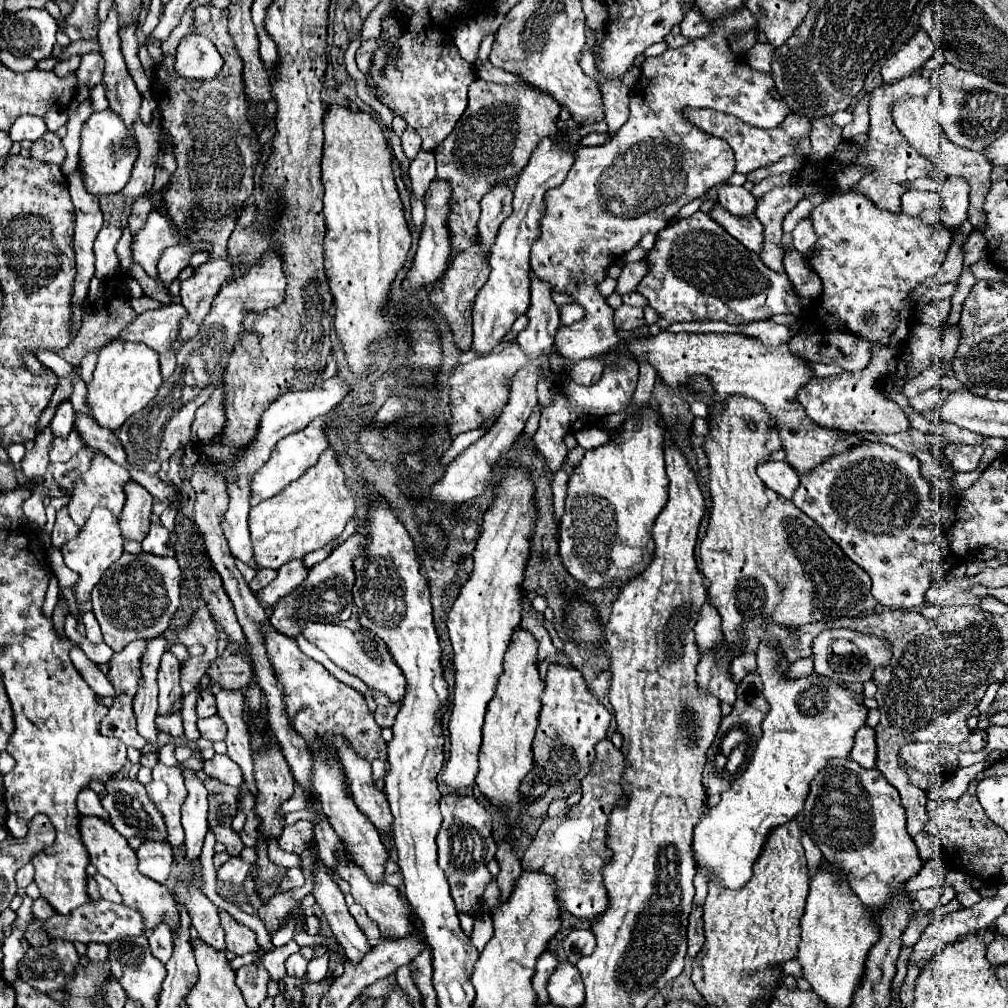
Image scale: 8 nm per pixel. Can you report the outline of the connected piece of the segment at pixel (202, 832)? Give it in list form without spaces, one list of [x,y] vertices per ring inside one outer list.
[[[183,771],[185,785],[187,785],[187,799],[183,803],[183,829],[185,829],[185,859],[197,861],[201,855],[203,839],[207,835],[207,789],[195,777],[195,771]]]

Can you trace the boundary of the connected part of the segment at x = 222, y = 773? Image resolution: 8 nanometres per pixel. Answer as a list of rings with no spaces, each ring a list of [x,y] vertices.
[[[215,755],[211,761],[205,761],[203,771],[205,771],[205,775],[219,779],[233,787],[239,787],[243,783],[239,767],[235,767],[235,763],[227,755]]]

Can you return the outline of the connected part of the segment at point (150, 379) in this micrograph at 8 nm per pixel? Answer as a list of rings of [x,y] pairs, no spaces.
[[[111,341],[99,353],[99,363],[87,383],[87,407],[91,417],[105,429],[117,431],[133,413],[141,411],[157,393],[163,383],[159,371],[159,357],[153,349],[143,343],[121,343]]]

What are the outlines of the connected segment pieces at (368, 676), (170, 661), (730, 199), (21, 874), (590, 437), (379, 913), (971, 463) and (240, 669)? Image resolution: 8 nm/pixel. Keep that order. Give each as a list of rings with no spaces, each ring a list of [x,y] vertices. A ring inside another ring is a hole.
[[[307,623],[303,629],[303,635],[317,645],[321,651],[327,653],[327,657],[347,673],[359,677],[367,687],[373,691],[379,691],[389,697],[391,703],[399,703],[405,695],[405,677],[401,675],[401,669],[393,661],[391,653],[387,651],[385,643],[381,639],[371,641],[371,633],[353,633],[343,625],[323,625],[323,623]]]
[[[165,651],[159,665],[159,715],[169,715],[171,703],[181,697],[179,669],[179,659],[171,651]]]
[[[721,185],[719,187],[719,203],[731,211],[733,215],[749,215],[755,211],[757,199],[745,189],[745,187],[735,187],[735,185]]]
[[[27,863],[25,867],[21,867],[19,871],[17,871],[17,887],[23,891],[27,885],[31,885],[33,883],[33,865],[31,863]]]
[[[589,425],[575,433],[577,443],[585,450],[593,449],[597,445],[603,445],[611,440],[610,434],[602,431],[596,425]]]
[[[341,841],[341,847],[333,851],[333,857],[337,859],[337,867],[335,873],[339,879],[347,881],[351,887],[351,895],[355,899],[355,903],[363,905],[367,915],[379,925],[381,935],[387,937],[405,937],[415,929],[415,923],[409,917],[409,901],[405,899],[405,895],[401,895],[397,891],[397,887],[391,887],[387,883],[371,883],[371,879],[367,879],[367,875],[363,875],[363,869],[351,859],[351,851],[347,851],[347,843]]]
[[[947,445],[945,455],[951,461],[951,467],[955,471],[973,471],[973,469],[977,469],[977,465],[981,461],[983,447],[977,447],[977,445]]]
[[[217,657],[207,669],[207,677],[213,685],[227,691],[243,691],[255,677],[251,657]]]

